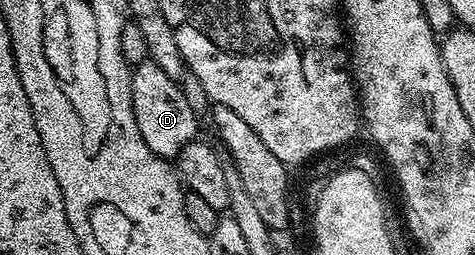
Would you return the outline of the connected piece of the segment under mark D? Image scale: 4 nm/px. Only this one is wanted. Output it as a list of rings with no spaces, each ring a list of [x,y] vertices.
[[[150,58],[132,68],[129,80],[135,125],[139,125],[143,141],[147,141],[147,149],[151,149],[151,153],[155,153],[160,159],[176,160],[183,145],[198,138],[199,115],[191,109],[184,86],[178,80],[167,77],[167,73],[163,73],[163,69],[159,69],[159,65],[155,65],[155,61]]]

